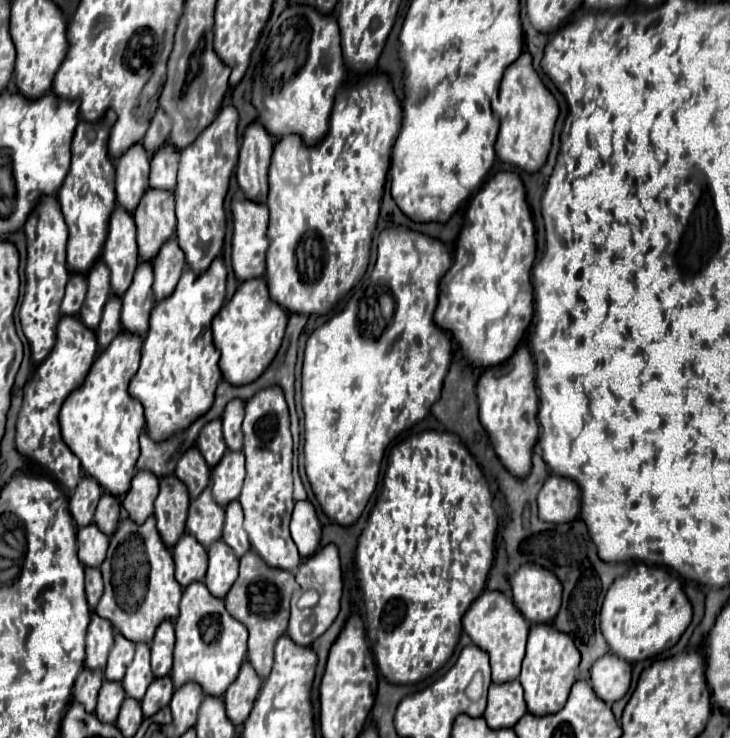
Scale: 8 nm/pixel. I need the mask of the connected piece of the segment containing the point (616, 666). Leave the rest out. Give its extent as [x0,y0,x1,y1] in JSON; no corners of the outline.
[591,653,631,705]

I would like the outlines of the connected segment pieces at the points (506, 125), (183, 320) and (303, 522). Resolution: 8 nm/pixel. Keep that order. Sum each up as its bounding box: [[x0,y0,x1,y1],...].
[[493,51,559,173],[129,257,225,441],[291,501,321,553]]

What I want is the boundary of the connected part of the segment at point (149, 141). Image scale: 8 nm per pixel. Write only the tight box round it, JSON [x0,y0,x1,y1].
[143,109,171,153]

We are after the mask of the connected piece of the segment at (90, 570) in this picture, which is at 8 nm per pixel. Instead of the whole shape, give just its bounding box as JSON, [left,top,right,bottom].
[85,567,103,609]

